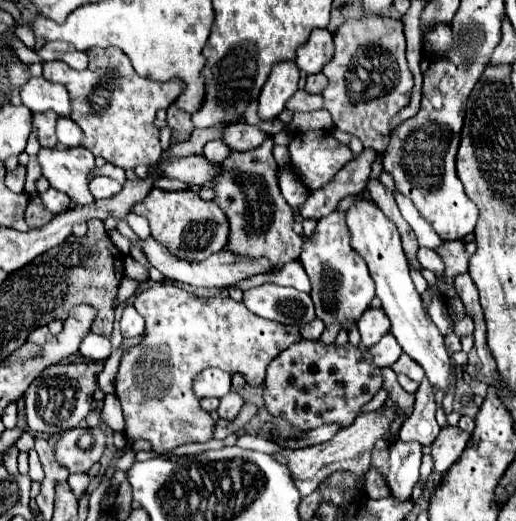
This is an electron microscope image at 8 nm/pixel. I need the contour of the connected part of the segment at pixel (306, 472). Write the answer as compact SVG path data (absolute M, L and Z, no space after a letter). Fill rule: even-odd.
M377 409L377 411L371 411L371 413L359 415L351 425L343 427L331 441L319 443L319 445L313 445L313 447L305 447L305 449L285 449L285 453L275 455L275 459L291 469L291 475L293 475L295 485L299 487L299 493L303 497L311 495L317 489L317 485L335 471L345 469L345 471L353 471L357 475L365 475L371 467L373 443L377 439L385 439L389 435L387 427L391 425L393 417L395 415L389 409Z

